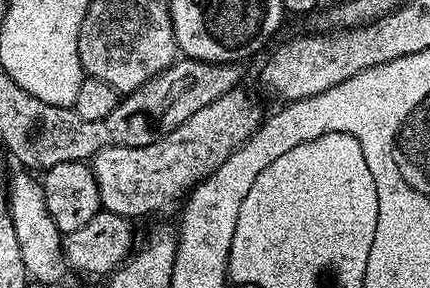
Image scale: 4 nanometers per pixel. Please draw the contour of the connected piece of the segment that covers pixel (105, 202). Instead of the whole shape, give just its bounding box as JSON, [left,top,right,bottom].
[90,87,262,219]

